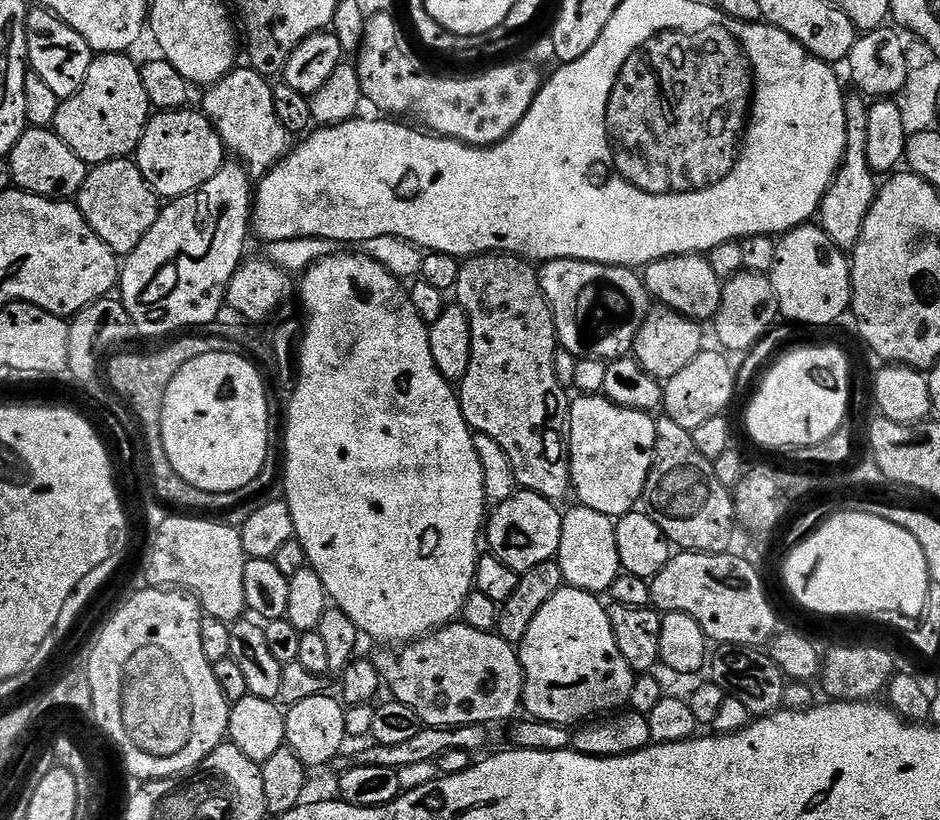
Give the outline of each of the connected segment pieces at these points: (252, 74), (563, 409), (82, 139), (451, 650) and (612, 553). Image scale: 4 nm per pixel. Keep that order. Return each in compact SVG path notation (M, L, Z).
M237 66L216 84L203 89L205 118L222 138L225 149L247 169L249 177L259 178L268 173L294 147L293 133L288 132L274 114L273 85L250 66Z
M485 254L483 256L473 256L465 259L460 266L458 282L454 289L455 303L466 314L470 322L470 338L472 339L472 353L470 354L470 370L466 370L466 378L459 381L458 395L462 414L466 418L469 428L473 433L494 438L498 446L510 458L510 466L516 475L516 483L525 492L537 492L540 496L545 496L547 500L560 502L564 495L572 492L572 475L568 465L568 410L570 407L569 389L558 384L557 375L554 370L554 358L558 349L556 339L556 327L550 306L544 297L544 291L540 285L540 278L537 269L529 261L521 260L519 256L509 256L507 254Z
M123 52L97 55L86 74L86 82L82 82L82 90L61 103L52 123L56 136L89 166L131 157L148 125L150 105L142 87L141 65L132 58Z
M453 622L449 624L447 628L440 628L438 631L430 633L429 636L423 636L421 640L413 640L412 643L403 645L403 647L401 647L399 650L380 651L384 652L380 652L378 654L375 653L374 656L376 668L380 671L380 679L386 685L387 691L388 688L390 691L392 691L391 699L395 701L395 703L405 704L406 706L410 706L412 709L414 709L414 711L416 711L416 713L418 714L421 725L423 725L423 727L425 728L461 728L462 726L470 726L471 724L479 724L481 726L493 726L492 724L500 724L503 722L503 720L509 719L508 721L511 721L513 719L513 717L511 718L511 716L514 715L516 711L518 713L521 711L522 705L524 703L524 671L522 670L522 666L520 665L520 653L515 647L513 647L513 645L506 643L505 640L503 640L502 637L496 632L483 632L482 630L474 630L469 626L469 624L463 622Z
M575 506L562 515L562 542L558 546L555 560L560 564L565 585L578 590L597 594L611 593L612 584L622 575L618 558L618 538L616 537L616 520L606 514L598 514L598 510L590 510L583 506Z

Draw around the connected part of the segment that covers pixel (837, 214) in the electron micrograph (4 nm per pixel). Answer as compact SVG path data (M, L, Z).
M852 94L845 99L844 105L846 106L846 138L848 141L840 168L820 203L818 227L826 233L830 242L834 242L834 246L852 250L860 241L866 214L870 214L870 206L874 206L874 198L878 191L878 176L872 171L870 162L866 162L866 125L870 123L869 101L863 95Z

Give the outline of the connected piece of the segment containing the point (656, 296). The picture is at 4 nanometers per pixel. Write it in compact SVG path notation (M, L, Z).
M703 255L671 256L645 264L642 269L649 297L657 305L674 310L697 322L711 321L718 314L724 284Z

